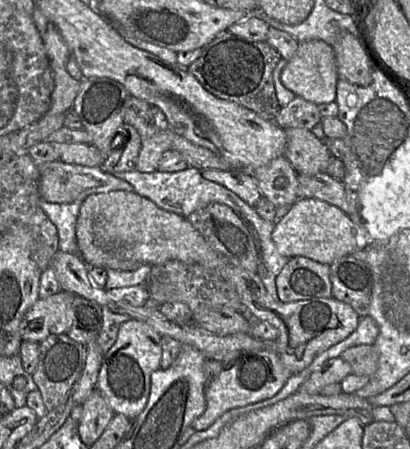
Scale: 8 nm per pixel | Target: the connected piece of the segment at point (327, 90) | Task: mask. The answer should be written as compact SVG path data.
M319 39L299 42L293 57L282 69L280 81L285 88L314 104L335 102L338 82L336 59L333 47Z

